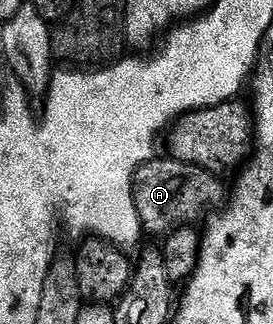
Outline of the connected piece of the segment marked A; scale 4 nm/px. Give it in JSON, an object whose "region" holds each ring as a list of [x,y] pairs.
{"region":[[[156,157],[140,165],[134,175],[134,204],[143,232],[150,234],[151,231],[157,237],[162,237],[183,225],[197,224],[198,218],[201,220],[207,212],[219,206],[217,203],[222,191],[218,183],[219,180],[210,172],[169,157]]]}

